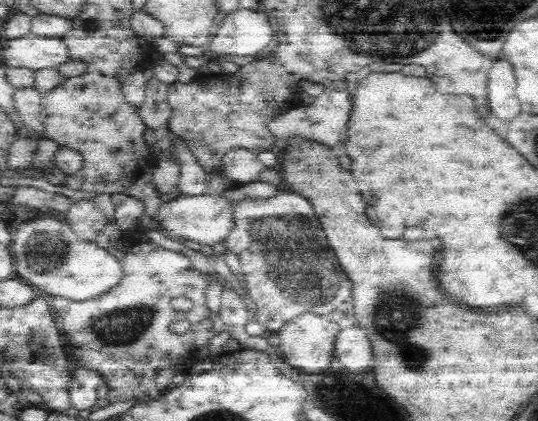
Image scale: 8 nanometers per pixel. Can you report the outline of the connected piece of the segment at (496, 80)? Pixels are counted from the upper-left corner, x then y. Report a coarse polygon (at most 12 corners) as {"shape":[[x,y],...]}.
{"shape":[[493,61],[488,110],[500,120],[522,113],[515,70]]}

